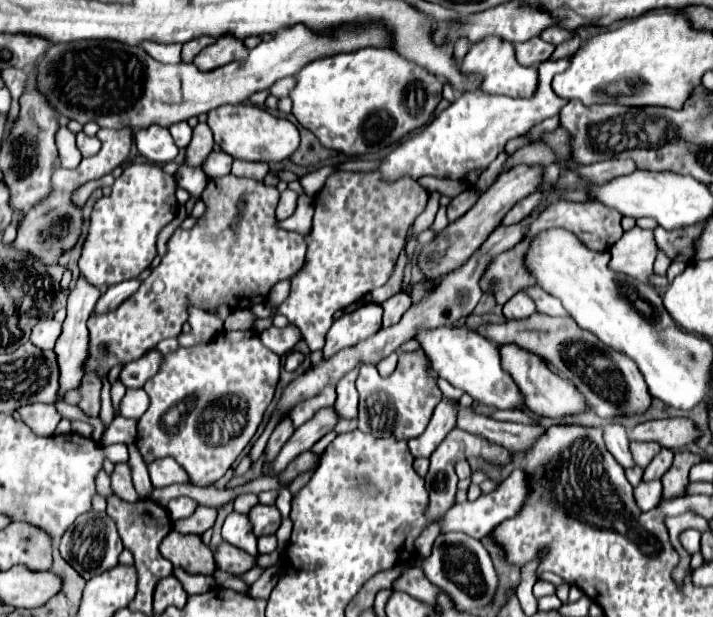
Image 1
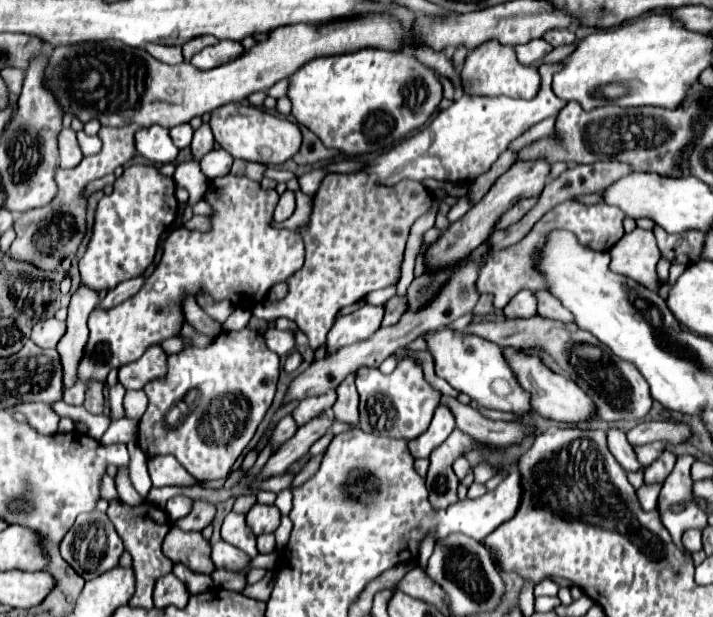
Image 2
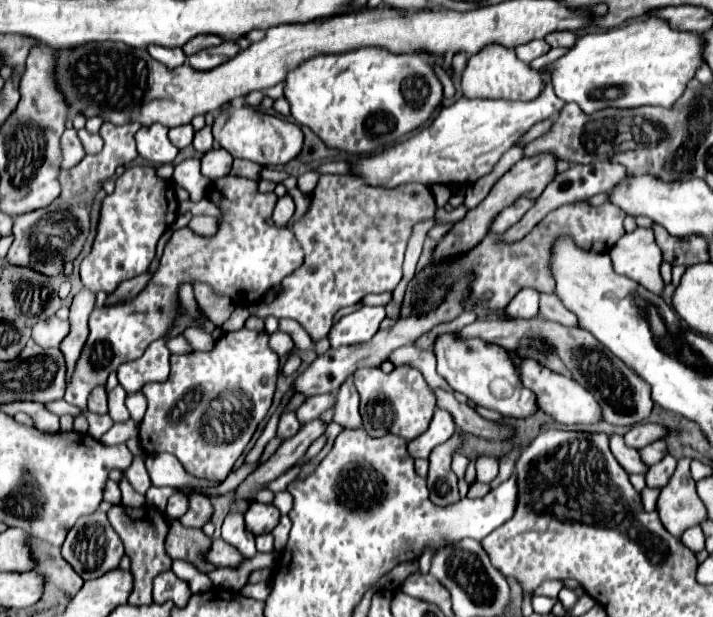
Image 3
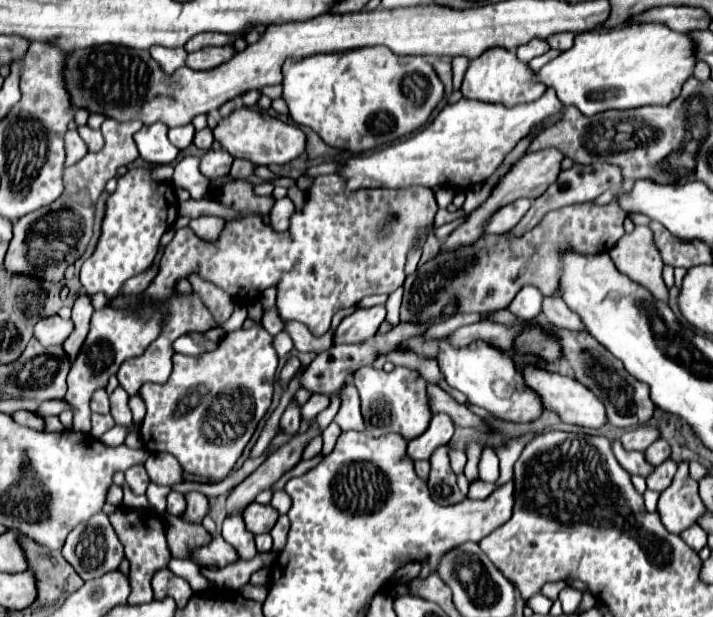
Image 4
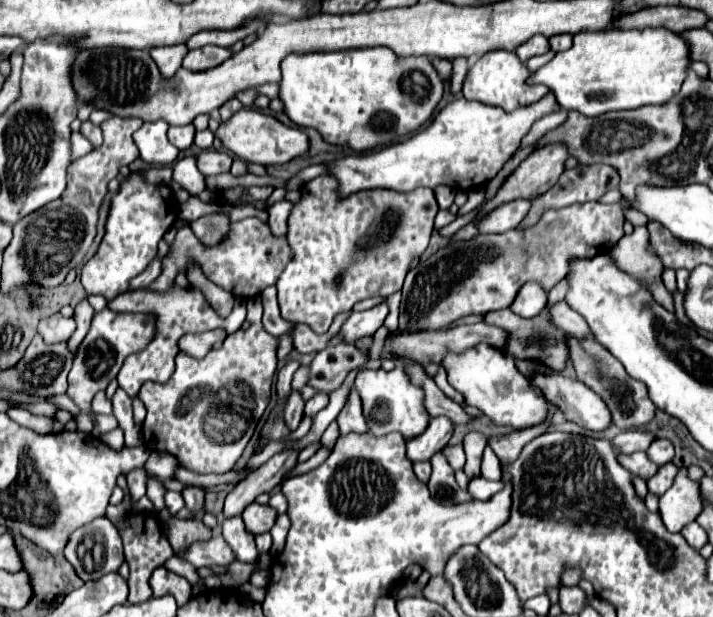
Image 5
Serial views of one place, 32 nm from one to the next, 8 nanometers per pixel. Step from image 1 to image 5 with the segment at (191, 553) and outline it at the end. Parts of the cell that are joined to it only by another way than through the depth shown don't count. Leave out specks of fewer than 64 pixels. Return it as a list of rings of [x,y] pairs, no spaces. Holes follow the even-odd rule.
[[[166,518],[166,522],[168,522],[168,542],[176,556],[180,556],[190,544],[206,542],[212,538],[212,530],[206,528],[200,520]]]

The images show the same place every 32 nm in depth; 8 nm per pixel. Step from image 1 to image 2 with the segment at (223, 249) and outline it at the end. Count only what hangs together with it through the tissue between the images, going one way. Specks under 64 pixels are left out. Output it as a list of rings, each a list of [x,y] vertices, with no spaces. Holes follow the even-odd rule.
[[[228,174],[222,178],[210,180],[204,200],[212,206],[210,230],[206,230],[206,232],[174,230],[166,240],[160,264],[146,278],[140,292],[112,310],[94,310],[92,312],[92,316],[88,318],[90,340],[86,346],[84,362],[80,362],[80,380],[76,382],[74,388],[68,388],[64,392],[62,400],[66,404],[80,406],[84,402],[86,382],[90,382],[90,380],[106,382],[106,376],[112,368],[124,366],[124,364],[140,358],[146,352],[146,348],[150,348],[166,338],[178,336],[182,322],[184,322],[182,302],[184,302],[186,294],[190,294],[192,298],[198,298],[200,294],[208,294],[216,302],[230,300],[232,306],[252,308],[254,304],[260,304],[266,300],[266,294],[274,284],[284,282],[288,276],[292,276],[304,264],[304,244],[302,244],[300,234],[292,232],[292,230],[276,230],[276,226],[274,226],[274,208],[278,204],[276,190],[264,190],[260,186],[260,182]]]

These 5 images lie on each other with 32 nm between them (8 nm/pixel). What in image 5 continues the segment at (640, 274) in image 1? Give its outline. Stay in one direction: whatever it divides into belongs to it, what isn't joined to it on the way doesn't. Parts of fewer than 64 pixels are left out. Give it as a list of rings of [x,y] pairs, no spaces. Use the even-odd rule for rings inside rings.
[[[636,226],[632,234],[622,236],[616,248],[612,248],[610,256],[622,272],[630,274],[638,282],[648,284],[656,302],[664,302],[670,312],[674,310],[672,294],[662,282],[664,266],[660,264],[660,258],[650,250],[650,232],[646,226]]]

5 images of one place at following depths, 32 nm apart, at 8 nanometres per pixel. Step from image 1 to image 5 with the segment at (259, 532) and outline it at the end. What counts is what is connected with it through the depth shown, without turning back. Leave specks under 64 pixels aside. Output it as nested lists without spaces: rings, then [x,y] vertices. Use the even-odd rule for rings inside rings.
[[[252,502],[242,512],[244,524],[246,524],[248,532],[252,532],[252,534],[264,534],[264,532],[268,532],[274,526],[276,516],[278,516],[278,512],[274,508],[262,506],[262,504],[256,504],[256,502]]]

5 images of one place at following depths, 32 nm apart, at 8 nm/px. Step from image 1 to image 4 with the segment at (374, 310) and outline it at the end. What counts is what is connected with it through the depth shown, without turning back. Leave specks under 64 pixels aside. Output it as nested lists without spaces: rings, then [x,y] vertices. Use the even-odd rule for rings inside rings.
[[[374,306],[374,308],[358,308],[354,314],[346,316],[338,328],[334,330],[332,344],[360,344],[370,340],[376,332],[378,326],[386,318],[386,308],[384,306]]]

